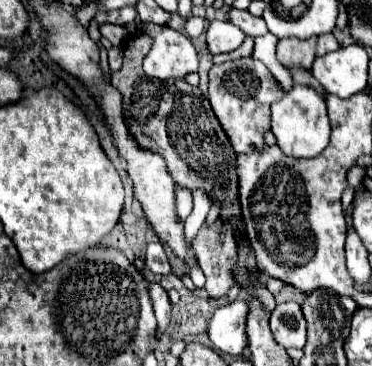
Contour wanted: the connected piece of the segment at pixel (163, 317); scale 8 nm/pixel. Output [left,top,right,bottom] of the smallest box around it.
[150,281,170,331]

